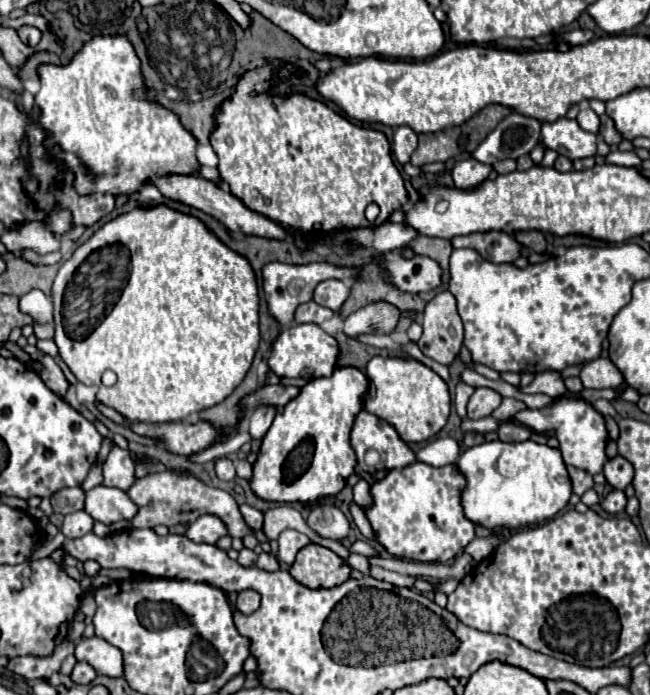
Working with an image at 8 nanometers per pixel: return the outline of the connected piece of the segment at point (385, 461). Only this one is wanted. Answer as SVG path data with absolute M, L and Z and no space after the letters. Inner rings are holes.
M366 410L356 416L350 442L356 450L358 466L368 474L380 470L406 468L416 462L416 452L398 436L398 432L386 420L380 420L378 416ZM368 450L376 450L380 454L380 462L376 466L368 466L364 462L364 454Z

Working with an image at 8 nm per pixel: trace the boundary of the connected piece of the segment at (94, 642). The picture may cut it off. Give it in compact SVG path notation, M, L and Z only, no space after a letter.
M98 636L76 642L76 660L88 662L100 674L122 676L122 652Z

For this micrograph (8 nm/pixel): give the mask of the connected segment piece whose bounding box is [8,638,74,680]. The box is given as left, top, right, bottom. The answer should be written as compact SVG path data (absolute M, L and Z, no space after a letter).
M64 638L52 652L52 656L22 656L12 658L8 662L8 668L24 678L50 678L54 672L60 672L60 666L68 654L74 654L74 640Z

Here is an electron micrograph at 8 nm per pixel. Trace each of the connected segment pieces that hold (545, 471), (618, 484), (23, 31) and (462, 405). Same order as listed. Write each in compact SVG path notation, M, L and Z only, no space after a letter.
M492 440L472 446L458 458L458 470L466 478L462 492L464 516L486 528L520 528L550 520L572 496L572 480L560 450L532 440Z
M614 456L604 464L604 476L612 488L624 490L634 478L634 468L622 456Z
M22 26L22 28L18 28L18 36L20 36L20 40L24 40L24 44L28 44L28 46L36 46L36 44L40 42L40 38L42 38L40 30L34 28L34 26Z
M458 382L456 386L456 412L460 418L466 418L466 404L468 404L468 398L470 398L470 386L464 384L464 382Z

